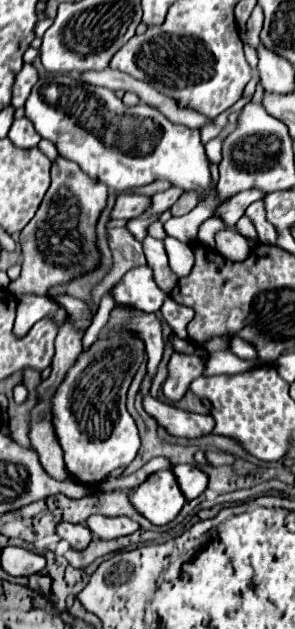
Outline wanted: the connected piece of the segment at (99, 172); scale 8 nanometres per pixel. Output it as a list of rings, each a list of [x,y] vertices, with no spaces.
[[[54,73],[38,79],[24,109],[36,131],[44,139],[52,141],[64,159],[78,163],[88,177],[94,177],[94,181],[100,181],[114,191],[136,189],[154,181],[168,181],[174,187],[200,193],[198,206],[180,218],[171,217],[163,225],[166,233],[178,241],[196,241],[198,227],[214,215],[228,227],[236,227],[246,207],[264,197],[260,189],[248,189],[228,201],[218,201],[200,131],[174,125],[160,111],[144,103],[126,107],[114,91],[88,85],[78,77]]]

